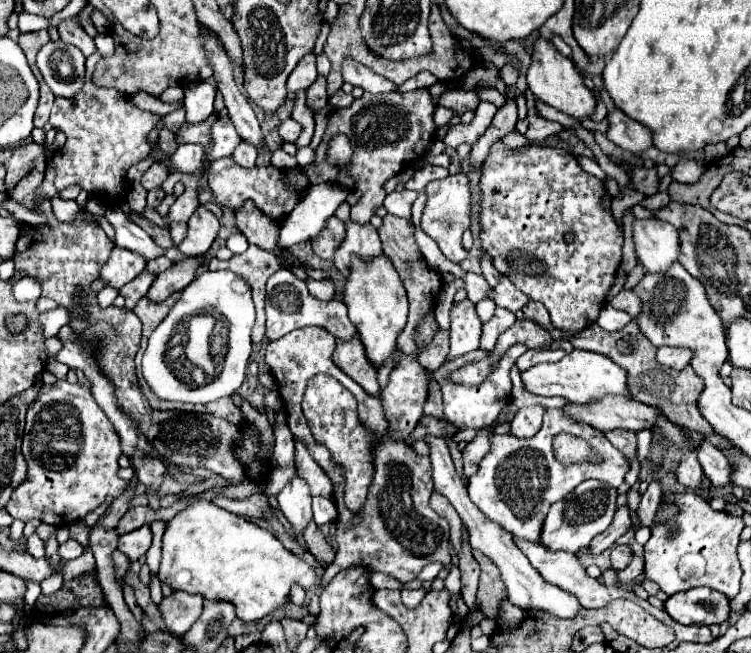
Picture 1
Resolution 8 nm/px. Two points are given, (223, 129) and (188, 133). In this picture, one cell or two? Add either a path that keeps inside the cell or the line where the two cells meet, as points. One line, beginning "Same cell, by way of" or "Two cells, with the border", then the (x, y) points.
Two cells, with the border (207, 157), (208, 153), (210, 153), (213, 147), (211, 128), (213, 127), (213, 124), (218, 120), (219, 117)

